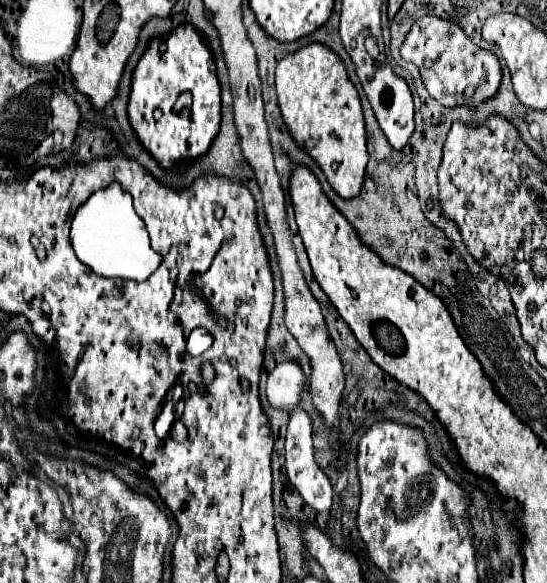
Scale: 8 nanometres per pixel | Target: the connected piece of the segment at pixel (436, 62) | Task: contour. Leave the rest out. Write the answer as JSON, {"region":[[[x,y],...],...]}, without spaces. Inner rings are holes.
{"region":[[[421,17],[403,41],[401,57],[417,65],[425,89],[445,107],[477,107],[483,101],[495,97],[501,85],[501,65],[497,57],[473,45],[455,23],[441,17]]]}

